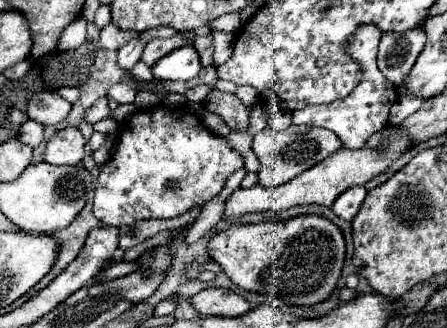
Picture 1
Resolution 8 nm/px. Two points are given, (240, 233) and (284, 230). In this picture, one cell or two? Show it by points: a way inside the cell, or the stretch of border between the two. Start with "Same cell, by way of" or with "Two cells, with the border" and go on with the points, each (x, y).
Same cell, by way of (251, 232)

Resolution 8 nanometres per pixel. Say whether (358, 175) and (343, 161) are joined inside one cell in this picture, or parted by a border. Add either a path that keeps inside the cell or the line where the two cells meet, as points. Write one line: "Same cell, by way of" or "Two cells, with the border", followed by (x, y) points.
Same cell, by way of (353, 166)

